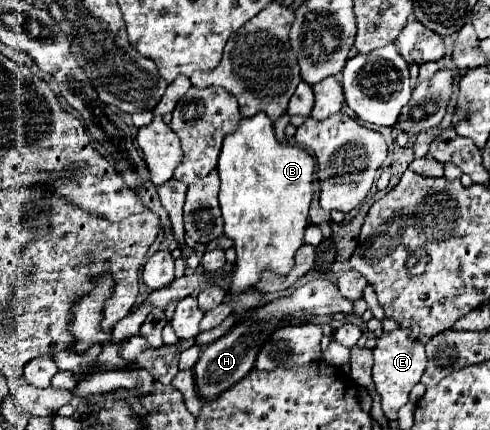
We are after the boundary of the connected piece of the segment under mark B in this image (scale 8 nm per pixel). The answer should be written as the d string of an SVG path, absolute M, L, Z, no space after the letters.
M257 112L253 118L243 118L233 134L227 134L219 154L219 204L225 220L225 236L235 242L237 262L231 274L231 296L237 298L247 288L253 288L263 270L287 274L293 268L293 254L303 246L303 234L309 218L309 204L313 198L313 158L307 150L287 146L277 140L271 118Z

